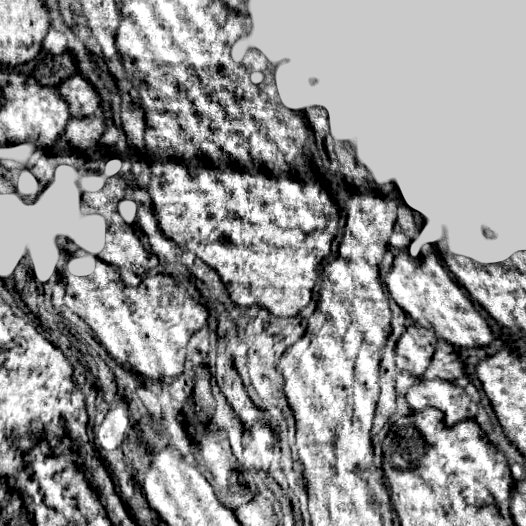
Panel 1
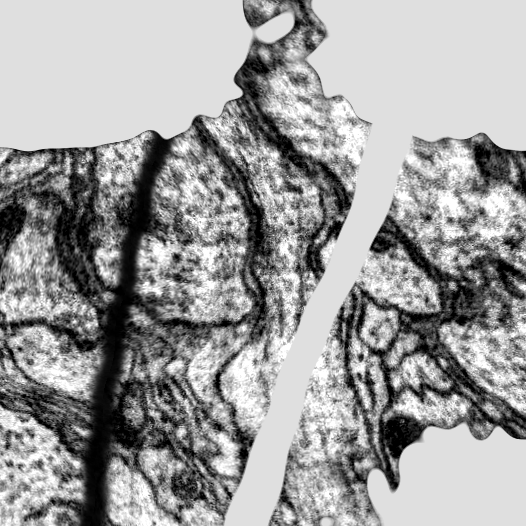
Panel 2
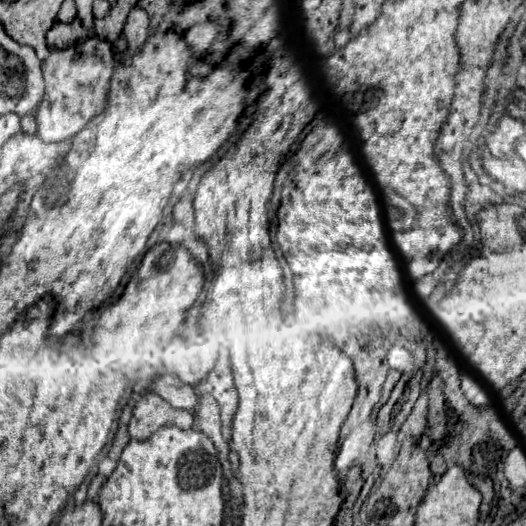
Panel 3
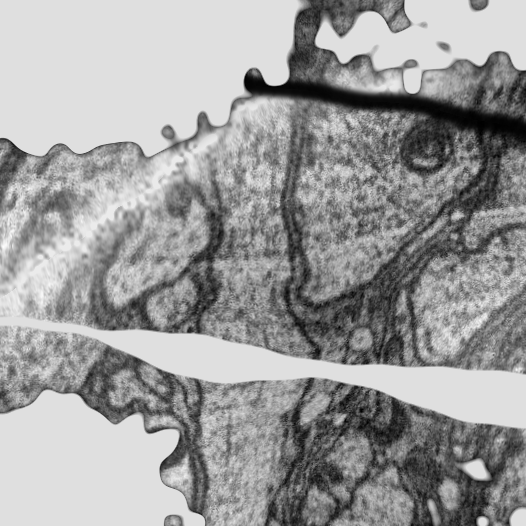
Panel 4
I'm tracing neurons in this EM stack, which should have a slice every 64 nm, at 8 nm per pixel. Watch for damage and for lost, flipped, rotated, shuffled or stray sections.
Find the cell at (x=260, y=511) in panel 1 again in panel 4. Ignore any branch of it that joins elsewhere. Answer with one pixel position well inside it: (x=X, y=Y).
(x=317, y=506)

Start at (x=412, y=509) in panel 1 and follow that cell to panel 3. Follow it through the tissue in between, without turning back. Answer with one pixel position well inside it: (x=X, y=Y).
(x=160, y=508)

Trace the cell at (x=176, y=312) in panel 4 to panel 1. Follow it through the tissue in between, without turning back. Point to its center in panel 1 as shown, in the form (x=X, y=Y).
(x=414, y=349)

